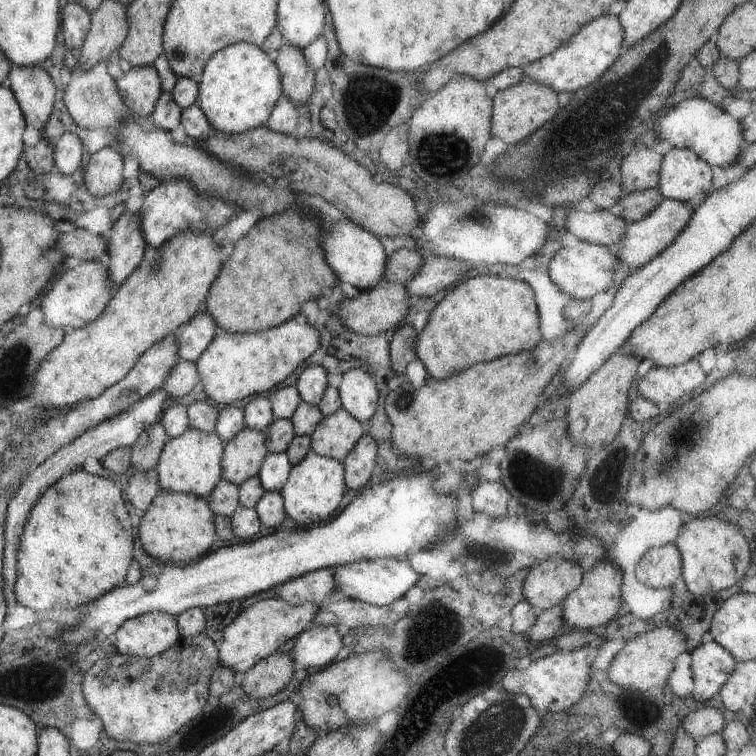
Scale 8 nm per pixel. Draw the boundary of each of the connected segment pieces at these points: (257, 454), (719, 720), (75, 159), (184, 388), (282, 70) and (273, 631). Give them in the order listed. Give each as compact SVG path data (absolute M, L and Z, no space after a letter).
M274 419L274 421L262 431L243 427L237 434L234 434L223 447L220 458L220 479L231 482L231 484L238 487L239 484L243 484L245 480L257 474L259 466L261 466L261 462L263 462L263 458L265 458L265 454L284 452L294 436L293 426L291 426L289 419Z
M704 705L702 708L689 711L681 719L681 723L685 732L695 742L699 742L699 740L703 740L710 734L718 733L723 728L725 720L723 720L721 711L715 707Z
M65 132L53 145L53 172L71 174L81 162L81 140L75 133Z
M181 360L169 370L169 374L158 388L163 390L169 396L169 402L172 402L187 394L197 383L199 383L199 376L195 372L195 362Z
M283 42L273 61L279 70L281 93L295 108L300 109L313 92L315 82L314 72L305 62L303 52L297 46Z
M273 597L258 600L255 604L247 606L237 618L233 618L225 626L221 638L214 641L217 649L217 665L207 682L208 694L221 696L231 690L236 672L243 674L251 666L255 666L260 659L279 649L284 649L284 642L294 639L311 625L309 620L313 620L317 610L319 605L312 602L295 605Z

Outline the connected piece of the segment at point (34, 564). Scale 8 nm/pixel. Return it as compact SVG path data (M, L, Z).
M81 468L64 474L41 494L22 526L17 549L15 570L17 576L13 583L13 596L21 606L35 612L48 610L67 610L86 604L104 592L124 584L133 550L131 534L115 518L113 508L123 506L119 486L115 486L108 476L89 474Z

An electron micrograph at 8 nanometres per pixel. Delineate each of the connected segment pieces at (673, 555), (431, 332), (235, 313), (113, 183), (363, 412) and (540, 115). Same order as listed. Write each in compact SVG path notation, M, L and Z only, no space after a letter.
M673 543L648 545L635 564L635 580L652 589L667 589L679 578L681 558Z
M475 275L450 287L443 299L431 310L427 324L419 334L415 334L407 322L393 330L388 346L390 366L393 372L401 375L407 364L419 359L423 362L429 377L443 380L463 372L469 366L476 365L475 362L483 362L483 360L487 362L497 356L507 356L513 352L520 353L535 348L537 342L542 339L538 324L533 290L526 282L494 275Z
M285 210L279 216L261 217L249 232L239 238L233 246L233 252L221 266L219 274L213 279L209 287L209 294L202 300L200 309L209 314L209 317L221 330L225 332L259 332L271 326L277 326L291 316L297 314L301 302L313 300L319 294L319 288L325 286L325 291L337 286L337 276L327 268L321 256L321 248L317 244L317 224L311 218L301 218L297 212Z
M114 145L93 153L83 172L83 184L91 196L107 196L121 186L122 156Z
M354 368L337 379L341 408L358 421L368 420L376 411L378 392L374 378Z
M523 80L499 90L492 96L492 109L490 116L491 134L505 144L517 144L525 140L531 132L543 126L553 118L559 106L557 105L557 95L548 86L537 84L529 80Z

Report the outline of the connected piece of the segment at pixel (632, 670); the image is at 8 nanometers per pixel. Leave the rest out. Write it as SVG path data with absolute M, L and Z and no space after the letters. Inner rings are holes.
M648 626L643 633L625 641L608 664L603 677L619 688L629 686L643 692L649 689L659 690L665 686L667 676L673 670L674 660L684 650L685 634L681 634L677 628Z

